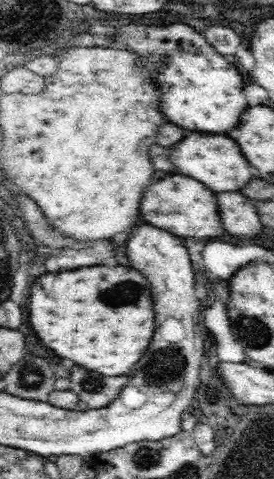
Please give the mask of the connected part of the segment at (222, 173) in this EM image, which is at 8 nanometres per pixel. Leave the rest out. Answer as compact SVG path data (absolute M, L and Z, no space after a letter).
M188 135L184 137L178 147L170 149L170 157L176 169L184 175L190 175L202 183L206 183L212 191L240 191L252 177L250 163L240 151L240 145L224 135Z

